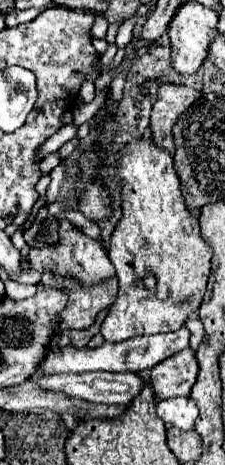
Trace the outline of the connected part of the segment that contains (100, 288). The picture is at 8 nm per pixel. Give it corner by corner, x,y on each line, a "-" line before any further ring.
44,273
42,283
66,289
70,295
64,311
60,313
60,331
90,327
96,315
114,303
118,291
116,277
106,279
106,283
96,283
94,287
82,287
82,283
74,283
74,279
58,279
56,275

